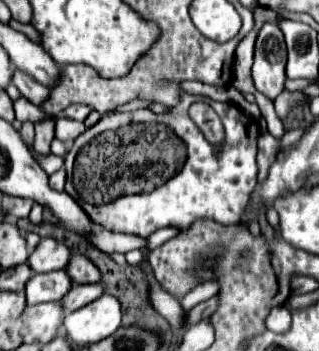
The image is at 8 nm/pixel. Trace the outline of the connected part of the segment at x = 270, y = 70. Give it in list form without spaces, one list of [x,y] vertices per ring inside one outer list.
[[[265,23],[255,43],[255,61],[251,73],[257,91],[271,101],[275,101],[275,97],[285,89],[285,63],[287,49],[283,33],[275,23]]]

